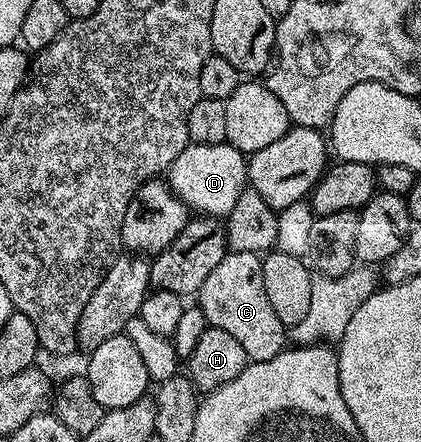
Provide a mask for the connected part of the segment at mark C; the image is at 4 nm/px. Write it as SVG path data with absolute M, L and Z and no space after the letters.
M228 251L225 259L213 267L209 279L199 288L197 304L205 315L208 326L212 329L226 331L233 335L237 343L245 350L251 361L268 361L282 353L289 341L288 326L277 319L273 306L265 295L263 282L263 262L260 254L241 251Z

